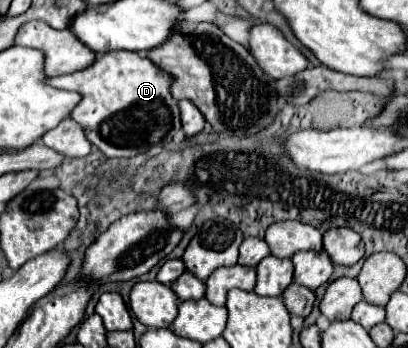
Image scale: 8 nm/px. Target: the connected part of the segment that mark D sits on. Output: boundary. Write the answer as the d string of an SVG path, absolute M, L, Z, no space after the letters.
M107 51L103 55L99 53L93 65L69 75L49 77L45 79L45 83L57 89L77 91L81 95L81 101L71 111L71 119L83 127L85 137L107 157L133 157L145 153L149 147L167 141L175 131L181 129L179 107L169 93L171 75L165 75L159 67L155 67L147 57L139 53L133 51Z

